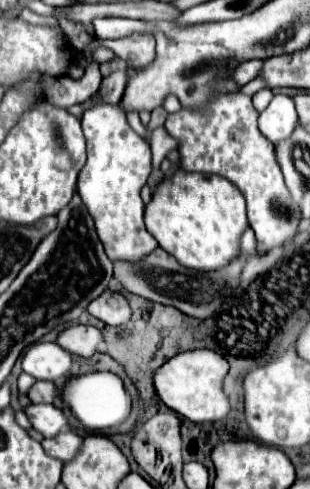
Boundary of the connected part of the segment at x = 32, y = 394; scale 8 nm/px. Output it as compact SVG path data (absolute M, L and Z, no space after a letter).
M36 382L30 390L28 390L28 398L30 402L34 404L40 404L40 402L52 402L54 400L54 384L52 382Z

